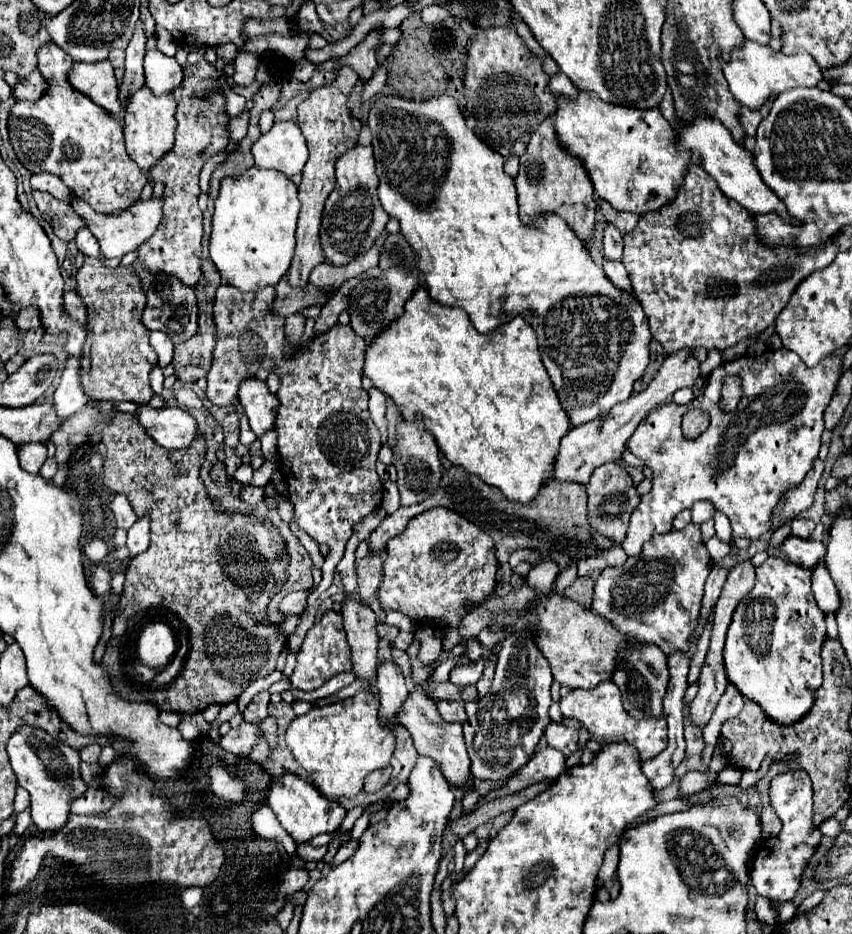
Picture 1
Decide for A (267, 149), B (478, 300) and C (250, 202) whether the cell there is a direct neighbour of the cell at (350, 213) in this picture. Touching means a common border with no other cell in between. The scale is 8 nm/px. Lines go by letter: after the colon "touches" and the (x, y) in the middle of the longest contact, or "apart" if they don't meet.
A: apart
B: touches (378, 183)
C: apart

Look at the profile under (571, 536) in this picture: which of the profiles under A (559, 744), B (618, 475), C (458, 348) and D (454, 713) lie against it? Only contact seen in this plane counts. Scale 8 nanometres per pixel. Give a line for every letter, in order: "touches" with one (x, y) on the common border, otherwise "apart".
A: apart
B: touches (587, 510)
C: touches (498, 488)
D: apart

